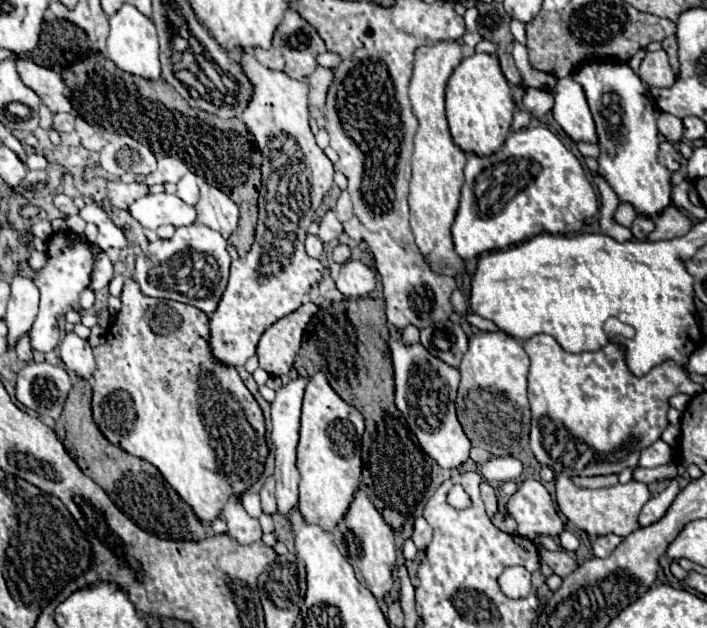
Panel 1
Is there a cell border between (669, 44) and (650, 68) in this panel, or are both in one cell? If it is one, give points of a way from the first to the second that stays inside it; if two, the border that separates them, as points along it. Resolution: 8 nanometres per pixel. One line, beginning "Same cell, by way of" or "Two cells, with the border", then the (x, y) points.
Two cells, with the border (661, 49), (664, 49), (666, 51), (666, 54), (668, 55), (668, 60), (670, 66), (672, 67), (672, 70), (674, 71), (676, 80)

